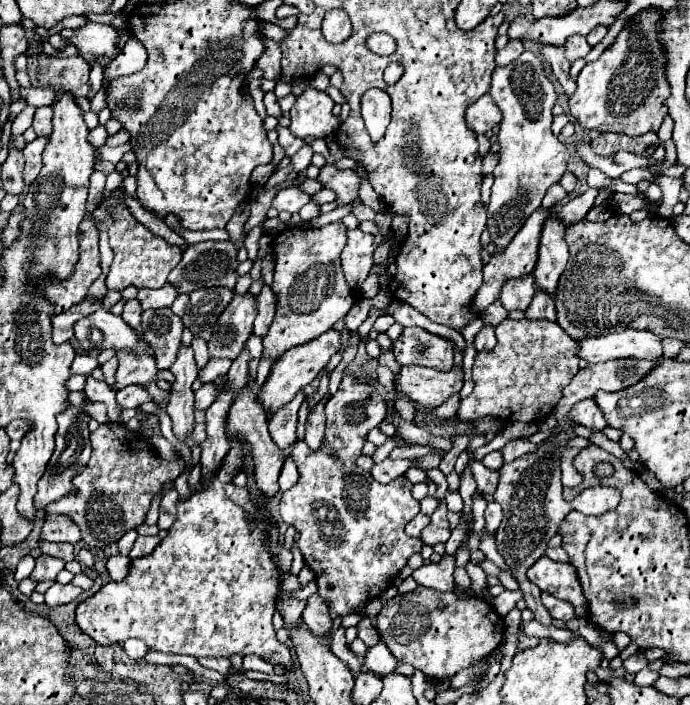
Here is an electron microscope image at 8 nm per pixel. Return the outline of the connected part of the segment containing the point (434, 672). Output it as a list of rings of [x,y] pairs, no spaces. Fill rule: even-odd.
[[[426,587],[388,599],[376,615],[374,627],[398,663],[408,663],[430,679],[454,677],[460,669],[496,651],[504,639],[504,621],[484,599],[458,599],[454,591],[440,593]],[[438,601],[444,601],[446,609],[438,609]]]

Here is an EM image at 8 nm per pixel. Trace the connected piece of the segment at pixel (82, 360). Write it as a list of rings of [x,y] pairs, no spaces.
[[[78,355],[72,363],[72,369],[70,373],[82,373],[82,375],[90,375],[94,369],[96,369],[96,359],[90,357],[90,355]]]

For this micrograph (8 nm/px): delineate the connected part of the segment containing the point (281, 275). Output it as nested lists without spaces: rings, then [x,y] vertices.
[[[340,221],[328,223],[320,229],[288,227],[276,235],[272,245],[276,267],[274,283],[270,285],[276,295],[276,317],[268,335],[262,339],[262,357],[274,363],[282,353],[286,353],[286,349],[312,341],[346,317],[350,307],[356,303],[356,293],[346,285],[340,269],[340,253],[344,245],[346,227]]]

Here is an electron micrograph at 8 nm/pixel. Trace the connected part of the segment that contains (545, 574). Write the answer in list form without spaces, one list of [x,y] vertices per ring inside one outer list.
[[[540,557],[530,569],[528,579],[540,587],[540,591],[554,595],[556,599],[568,601],[574,607],[576,617],[584,617],[586,599],[576,577],[576,569],[570,563],[556,563],[548,557]]]

